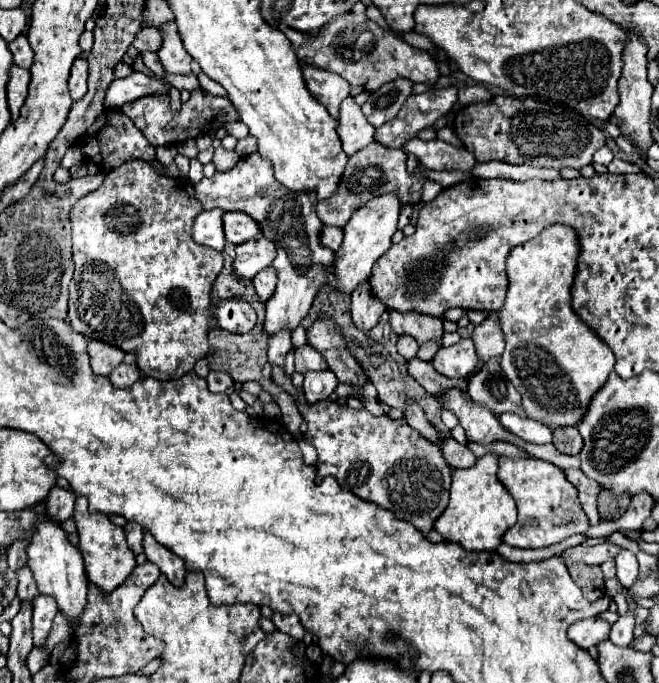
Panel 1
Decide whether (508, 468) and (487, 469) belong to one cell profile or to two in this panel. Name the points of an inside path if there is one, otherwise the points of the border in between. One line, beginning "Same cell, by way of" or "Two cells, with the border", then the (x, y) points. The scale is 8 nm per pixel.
Two cells, with the border (500, 457), (497, 478), (499, 478), (501, 484), (507, 488), (509, 494), (515, 499), (518, 510), (517, 523), (505, 532), (502, 542)

